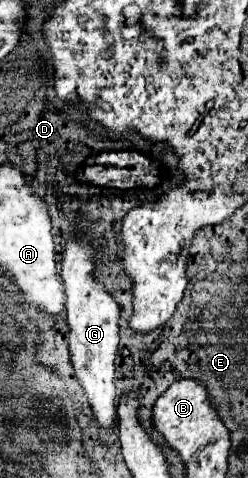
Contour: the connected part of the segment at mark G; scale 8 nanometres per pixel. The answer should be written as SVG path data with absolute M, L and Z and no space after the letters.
M88 238L70 240L66 244L64 260L62 260L62 280L66 292L66 322L68 322L68 350L70 362L74 366L74 374L84 388L94 422L100 430L112 434L118 426L116 404L114 404L114 374L116 374L116 354L118 354L118 316L120 308L106 292L104 284L92 278L94 262L92 262L92 246Z

